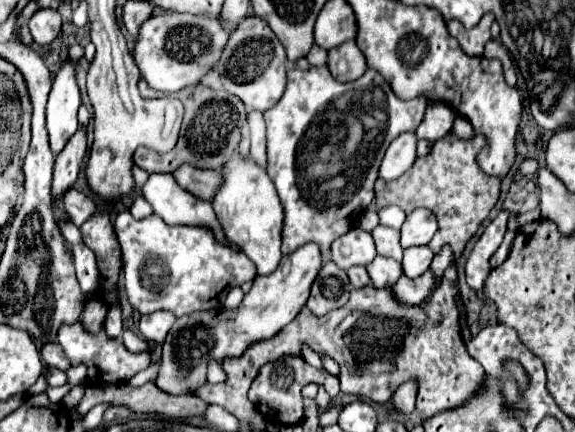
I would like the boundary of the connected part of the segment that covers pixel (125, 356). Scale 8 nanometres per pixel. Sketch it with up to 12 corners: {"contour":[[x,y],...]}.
{"contour":[[83,321],[61,325],[57,343],[71,367],[95,367],[101,385],[129,381],[151,365],[119,339]]}

